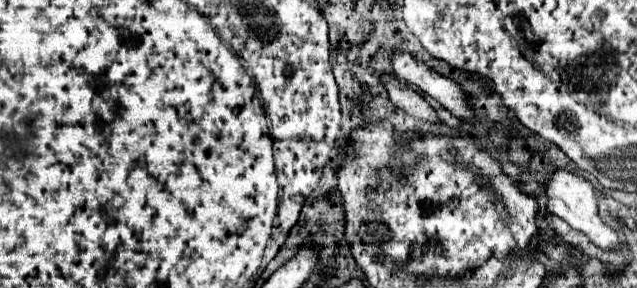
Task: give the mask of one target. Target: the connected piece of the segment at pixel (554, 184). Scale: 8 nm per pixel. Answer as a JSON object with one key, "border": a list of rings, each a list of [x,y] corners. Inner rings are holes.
{"border":[[[559,167],[559,169],[553,169],[547,175],[547,179],[545,179],[543,185],[545,185],[545,191],[547,191],[547,211],[559,215],[573,229],[583,231],[601,249],[617,249],[619,247],[621,241],[619,241],[615,229],[609,227],[607,223],[603,223],[599,219],[599,215],[597,215],[597,195],[595,195],[593,185],[585,177],[575,175],[569,169]]]}

